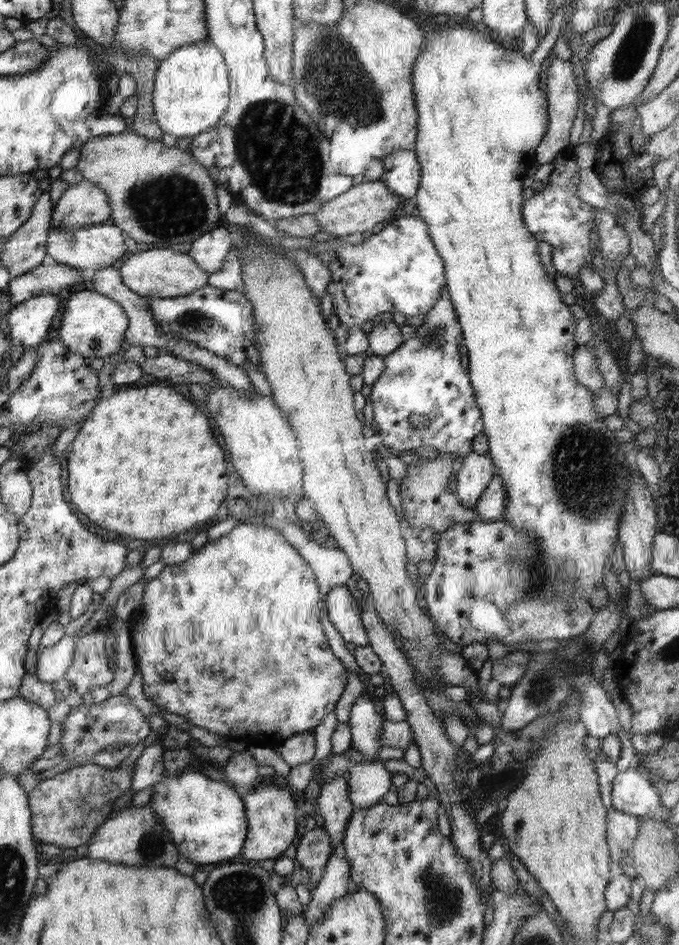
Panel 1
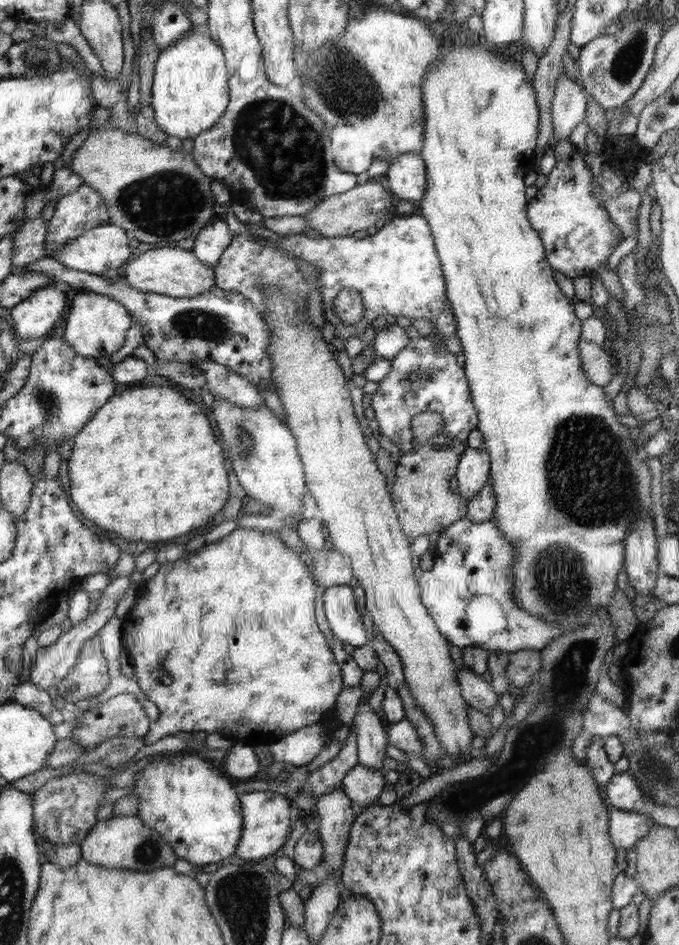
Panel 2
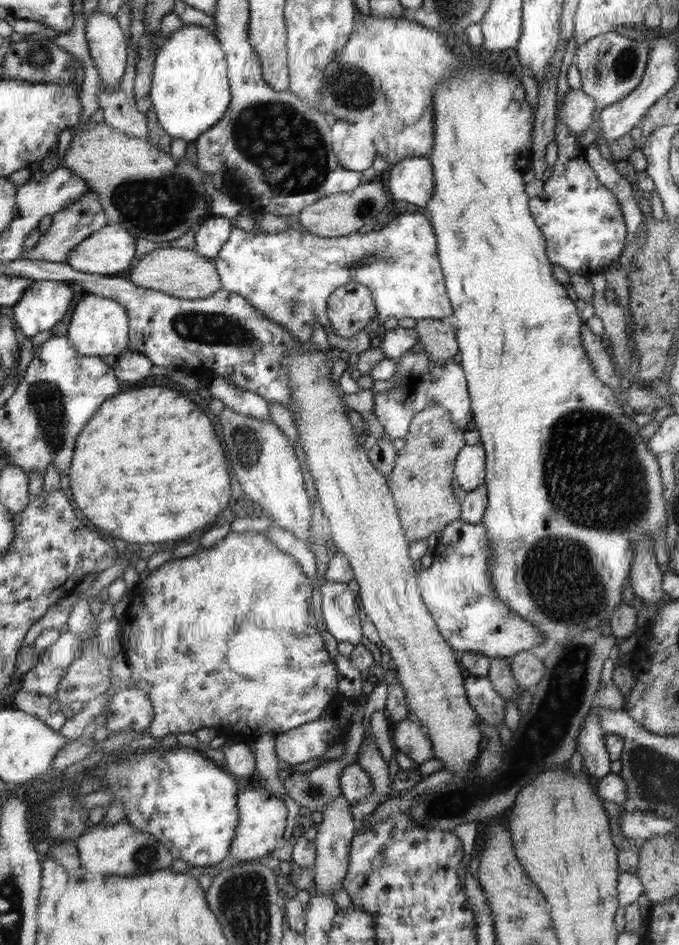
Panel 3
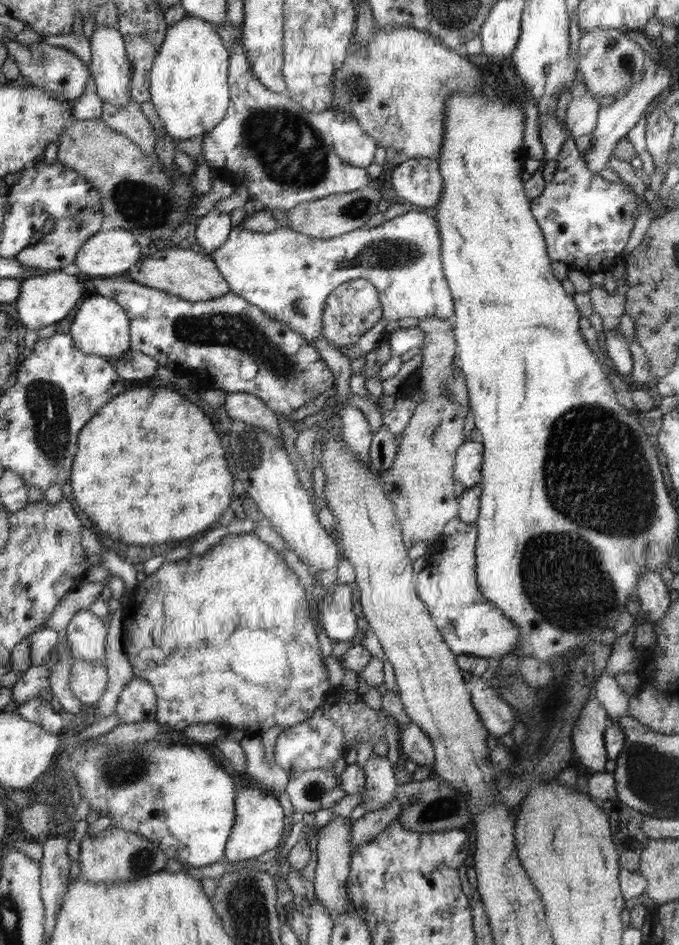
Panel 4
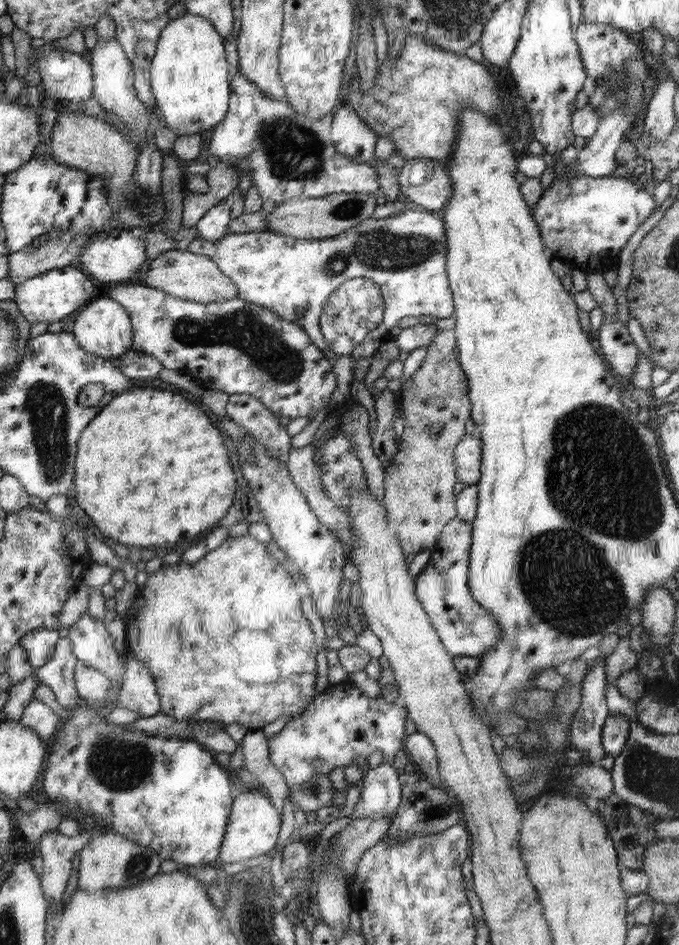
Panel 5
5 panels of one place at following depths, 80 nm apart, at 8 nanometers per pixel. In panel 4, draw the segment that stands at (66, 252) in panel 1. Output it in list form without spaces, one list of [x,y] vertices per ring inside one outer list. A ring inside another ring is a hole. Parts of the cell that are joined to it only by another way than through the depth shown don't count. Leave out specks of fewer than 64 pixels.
[[[122,228],[101,229],[82,245],[72,267],[92,277],[118,278],[139,264],[140,258],[142,250],[132,232]]]

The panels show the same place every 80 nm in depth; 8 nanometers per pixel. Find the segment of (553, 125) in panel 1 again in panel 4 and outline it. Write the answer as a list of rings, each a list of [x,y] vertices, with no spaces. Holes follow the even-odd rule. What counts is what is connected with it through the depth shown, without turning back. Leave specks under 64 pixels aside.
[[[590,94],[575,97],[566,110],[565,127],[573,136],[592,134],[597,124],[599,109],[602,107],[600,98]]]

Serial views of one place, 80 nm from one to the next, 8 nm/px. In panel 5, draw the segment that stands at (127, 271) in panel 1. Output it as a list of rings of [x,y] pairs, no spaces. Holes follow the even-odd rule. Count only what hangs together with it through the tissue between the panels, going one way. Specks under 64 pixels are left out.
[[[173,249],[161,253],[150,263],[144,279],[139,279],[138,282],[166,291],[166,294],[174,295],[176,298],[200,304],[224,302],[239,296],[238,286],[220,269],[213,259],[206,255],[191,253],[188,250],[178,251],[178,249]]]

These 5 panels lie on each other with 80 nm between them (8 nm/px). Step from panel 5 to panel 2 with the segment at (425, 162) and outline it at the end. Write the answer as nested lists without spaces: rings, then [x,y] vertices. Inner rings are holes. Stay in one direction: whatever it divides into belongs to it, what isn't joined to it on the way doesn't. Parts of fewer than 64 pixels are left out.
[[[406,153],[388,163],[386,174],[390,190],[397,201],[420,202],[428,188],[428,167],[425,165],[425,159],[419,154]]]

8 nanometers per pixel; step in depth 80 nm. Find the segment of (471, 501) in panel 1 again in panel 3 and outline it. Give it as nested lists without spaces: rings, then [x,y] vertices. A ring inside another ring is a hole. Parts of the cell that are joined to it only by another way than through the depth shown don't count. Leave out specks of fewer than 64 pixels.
[[[477,441],[473,446],[466,445],[457,457],[454,475],[460,493],[477,489],[485,482],[486,462],[488,456],[484,447]]]

